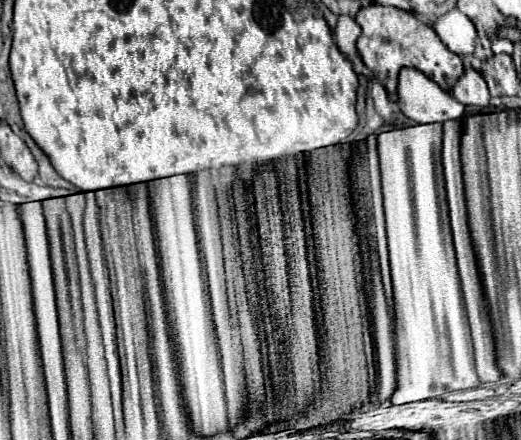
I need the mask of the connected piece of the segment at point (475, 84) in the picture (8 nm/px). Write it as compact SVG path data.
M472 67L464 69L464 75L452 87L452 97L464 105L480 105L480 107L486 107L490 101L484 77Z

